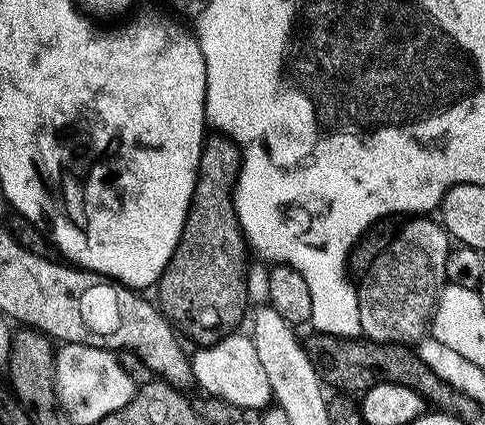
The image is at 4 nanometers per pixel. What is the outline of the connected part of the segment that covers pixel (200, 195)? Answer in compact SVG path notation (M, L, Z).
M231 138L205 139L183 235L156 287L156 302L162 315L175 327L183 326L192 341L202 342L198 344L213 344L231 337L237 331L234 329L247 321L251 309L250 286L246 283L248 243L234 203L241 171L242 151Z

